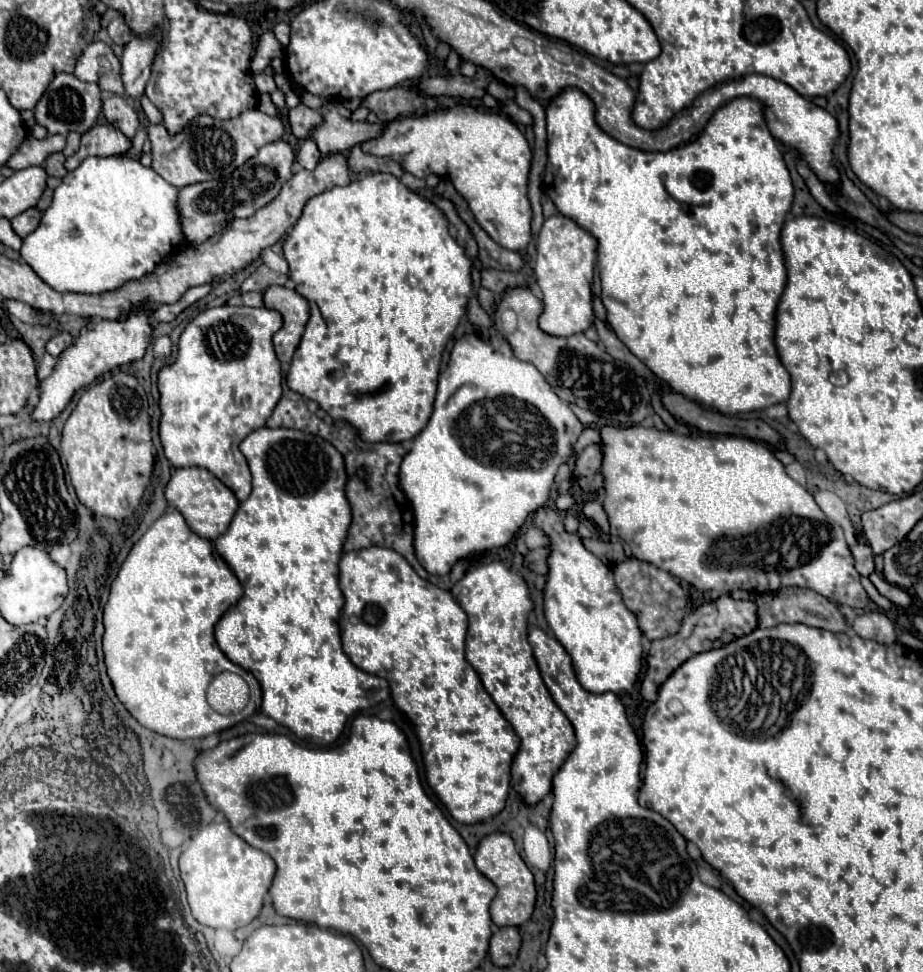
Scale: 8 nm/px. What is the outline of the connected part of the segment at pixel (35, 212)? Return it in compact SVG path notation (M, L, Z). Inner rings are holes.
M27 209L25 213L11 219L11 225L19 237L27 237L31 231L37 229L41 223L41 211L39 209Z

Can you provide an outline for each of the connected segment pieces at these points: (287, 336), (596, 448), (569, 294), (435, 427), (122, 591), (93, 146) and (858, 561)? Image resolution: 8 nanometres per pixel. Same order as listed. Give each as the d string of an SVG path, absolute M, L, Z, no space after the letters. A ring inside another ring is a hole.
M273 285L263 293L265 307L283 315L283 327L273 335L275 353L281 363L291 363L291 357L301 341L305 325L309 321L309 303L295 289Z
M591 445L587 447L579 459L577 459L577 467L575 467L575 475L587 475L587 473L595 473L601 469L601 461L603 461L603 451L601 445Z
M553 215L545 219L537 237L535 279L545 297L545 311L539 317L539 325L545 333L569 337L583 333L593 323L593 271L597 261L597 239L571 221L565 215Z
M469 333L465 337L461 337L453 351L451 351L451 359L449 359L449 367L447 371L443 371L439 375L439 389L437 389L437 397L435 397L435 407L433 407L433 415L427 423L427 427L413 439L413 447L411 451L405 455L403 463L401 463L401 471L399 471L399 481L401 481L401 487L407 495L407 499L411 501L413 505L413 513L415 513L415 539L413 539L413 545L415 545L415 555L419 559L419 563L423 565L423 569L431 575L445 575L451 571L451 567L457 563L457 559L463 559L463 557L469 557L473 555L475 551L489 551L489 549L495 549L495 547L503 547L511 541L511 537L521 529L521 525L527 521L527 517L531 513L535 513L537 509L541 509L547 499L549 499L549 493L551 493L551 487L553 487L553 479L555 479L555 473L559 469L559 465L567 463L567 459L571 457L571 449L577 441L577 437L581 435L583 431L583 425L581 421L573 415L571 407L561 401L553 389L549 387L547 379L537 371L535 365L531 363L525 363L525 361L519 361L509 345L507 339L501 337L501 345L497 341L497 337L493 339L493 349L491 349L491 343L479 339L475 333ZM499 413L507 413L509 415L509 429L503 427L501 423L501 417L497 417Z
M175 509L161 515L133 545L117 579L111 585L111 595L103 611L103 651L107 675L113 681L117 697L143 727L155 729L159 735L171 739L201 739L217 733L219 729L227 729L257 711L261 705L259 681L243 667L231 663L215 641L217 621L241 597L243 587L235 573L231 573L229 565L213 553L213 541L193 533L185 517ZM225 669L245 677L251 687L249 705L241 713L229 717L213 711L205 699L205 691L213 679L213 673L223 673Z
M95 125L81 137L79 151L65 161L65 167L69 171L77 169L85 157L97 155L97 157L109 157L109 155L121 155L131 149L131 139L125 137L119 129L107 127L107 125Z
M861 543L851 547L853 551L853 557L855 557L855 565L857 565L857 571L863 575L863 577L869 577L873 571L875 571L875 565L873 565L873 553L871 553L871 547Z

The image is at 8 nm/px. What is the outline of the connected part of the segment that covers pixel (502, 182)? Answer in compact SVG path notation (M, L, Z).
M457 105L451 109L435 111L423 117L399 117L387 123L385 133L377 141L367 141L361 145L365 153L385 155L397 161L413 177L427 177L429 173L447 175L455 189L467 199L479 225L489 233L489 237L505 249L521 251L531 243L531 203L527 197L527 179L531 169L531 147L523 133L503 115L497 113L477 113L469 105Z

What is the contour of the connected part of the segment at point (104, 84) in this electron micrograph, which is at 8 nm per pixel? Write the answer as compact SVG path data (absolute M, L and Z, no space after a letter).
M103 41L91 43L77 61L75 77L81 81L97 83L103 91L125 97L125 87L121 81L121 63L113 55L111 47Z

